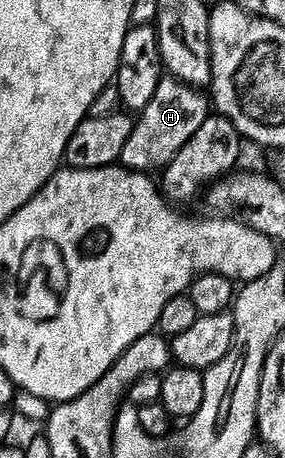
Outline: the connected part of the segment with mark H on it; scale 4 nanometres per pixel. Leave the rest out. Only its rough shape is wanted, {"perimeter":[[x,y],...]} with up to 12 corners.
{"perimeter":[[162,75],[123,143],[126,169],[160,170],[209,116],[200,88]]}

